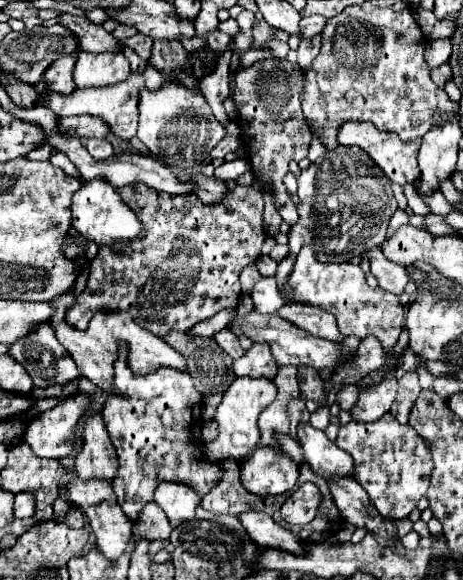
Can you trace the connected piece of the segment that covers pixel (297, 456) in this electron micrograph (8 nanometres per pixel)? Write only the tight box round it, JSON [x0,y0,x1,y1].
[279,435,305,467]

